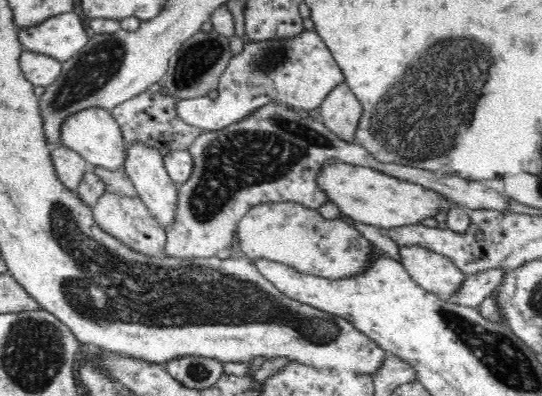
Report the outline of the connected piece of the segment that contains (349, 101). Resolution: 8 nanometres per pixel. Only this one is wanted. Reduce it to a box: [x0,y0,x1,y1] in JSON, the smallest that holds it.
[318,83,363,144]

